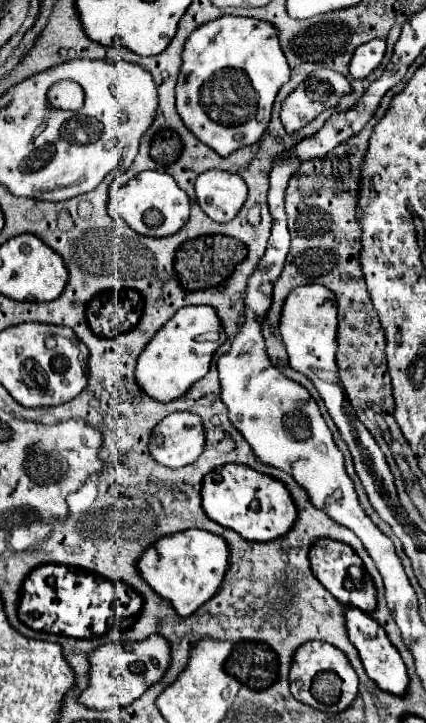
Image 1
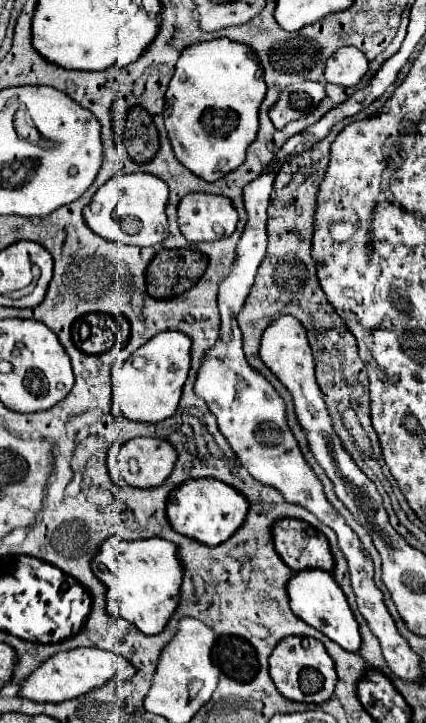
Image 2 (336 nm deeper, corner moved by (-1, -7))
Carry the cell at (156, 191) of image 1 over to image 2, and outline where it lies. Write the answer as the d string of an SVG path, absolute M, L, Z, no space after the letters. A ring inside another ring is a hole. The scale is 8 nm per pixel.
M143 172L115 176L95 192L89 206L83 208L83 218L85 218L85 224L97 236L101 236L105 240L133 244L133 246L157 246L169 234L167 216L165 216L167 196L169 196L169 188L157 176L143 174ZM125 218L129 218L127 232L121 226L121 220L125 220Z

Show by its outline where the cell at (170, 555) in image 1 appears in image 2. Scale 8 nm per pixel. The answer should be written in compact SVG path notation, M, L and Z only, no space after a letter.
M111 536L99 546L99 552L91 562L91 570L107 590L109 616L119 616L131 622L147 636L159 634L165 628L165 622L179 602L181 562L177 562L177 546L163 538L127 542L119 536Z

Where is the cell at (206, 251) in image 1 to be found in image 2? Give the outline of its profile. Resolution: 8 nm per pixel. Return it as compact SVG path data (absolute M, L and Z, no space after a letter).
M159 246L145 270L145 292L157 300L181 296L197 284L207 264L207 256L195 248Z

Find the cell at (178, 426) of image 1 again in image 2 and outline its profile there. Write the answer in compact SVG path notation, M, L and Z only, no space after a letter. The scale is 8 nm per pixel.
M133 438L121 444L117 462L121 478L133 488L155 488L175 466L175 450L159 438Z

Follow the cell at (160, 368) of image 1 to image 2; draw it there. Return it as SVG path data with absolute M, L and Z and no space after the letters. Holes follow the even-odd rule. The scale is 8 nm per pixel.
M171 330L165 334L157 334L145 346L141 346L129 360L115 364L111 370L111 380L113 380L111 410L113 410L113 414L121 416L125 420L147 422L147 424L157 424L157 422L173 416L177 410L179 398L181 398L183 384L187 380L189 350L191 350L189 338L185 338L185 334ZM135 356L147 358L147 366L143 370L135 370L131 366L131 360Z

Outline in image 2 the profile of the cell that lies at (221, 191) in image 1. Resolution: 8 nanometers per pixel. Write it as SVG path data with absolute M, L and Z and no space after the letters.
M187 194L177 206L177 222L189 242L213 242L235 232L237 210L229 198Z

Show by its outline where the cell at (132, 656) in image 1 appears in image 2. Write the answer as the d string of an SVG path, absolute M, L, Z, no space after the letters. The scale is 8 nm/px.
M75 648L69 652L57 652L51 658L47 658L39 668L35 668L19 686L19 696L29 698L33 702L63 702L77 698L81 694L87 694L89 690L103 686L109 678L117 674L121 666L129 666L129 662L123 662L121 656L101 650L101 648Z

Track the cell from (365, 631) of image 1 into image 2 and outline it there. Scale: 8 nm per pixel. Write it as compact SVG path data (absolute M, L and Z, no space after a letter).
M301 570L295 572L287 580L287 594L289 594L289 606L297 618L301 618L305 624L317 628L323 632L329 640L337 642L341 648L355 652L361 646L361 634L359 624L347 604L347 598L339 584L333 580L333 576L325 570Z

